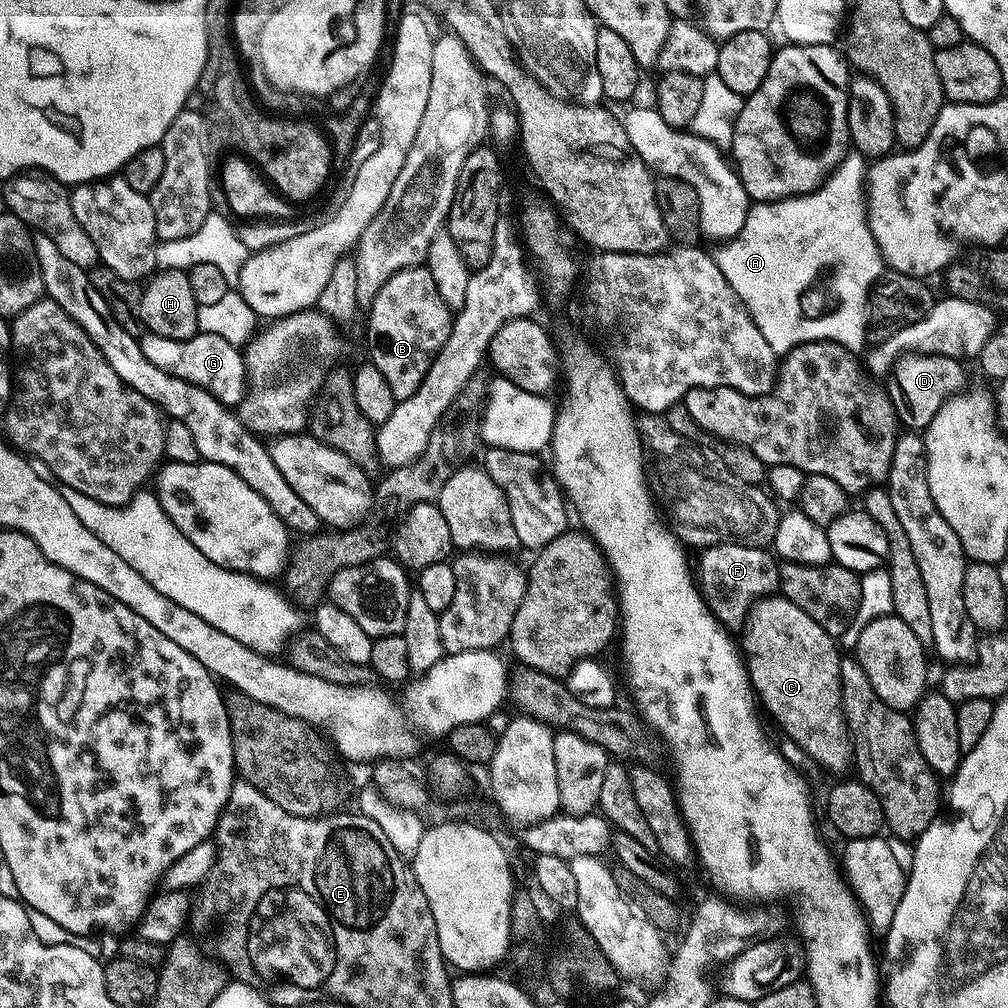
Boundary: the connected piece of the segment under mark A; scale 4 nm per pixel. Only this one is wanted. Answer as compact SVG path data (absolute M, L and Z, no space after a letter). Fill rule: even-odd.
M859 154L845 155L837 168L832 169L821 186L824 188L820 194L810 192L810 198L800 196L788 196L784 200L771 202L756 202L749 207L748 217L745 219L742 230L731 240L721 243L720 249L715 249L716 264L722 270L726 282L734 290L734 294L743 302L745 310L750 314L754 326L762 330L762 338L770 342L770 350L778 354L789 352L791 348L799 344L809 344L815 340L829 341L845 350L857 350L866 344L868 331L868 293L872 291L873 284L881 275L882 261L880 252L876 249L874 238L868 229L868 222L860 220L861 214L866 208L856 208L856 199L862 195L862 181L866 176L866 160ZM816 236L832 236L832 245L825 247L822 258L838 258L840 256L840 268L838 268L838 292L840 298L846 298L848 304L842 304L842 310L834 316L834 330L824 330L822 326L806 324L800 320L798 314L798 294L804 288L805 269L792 264L792 256L812 256L816 252Z

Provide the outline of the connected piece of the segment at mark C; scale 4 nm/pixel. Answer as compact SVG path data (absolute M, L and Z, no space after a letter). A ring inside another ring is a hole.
M765 596L752 606L744 620L744 637L739 637L738 644L763 711L784 727L785 734L814 763L832 772L851 769L854 757L840 698L842 653L836 649L837 641L785 596Z

